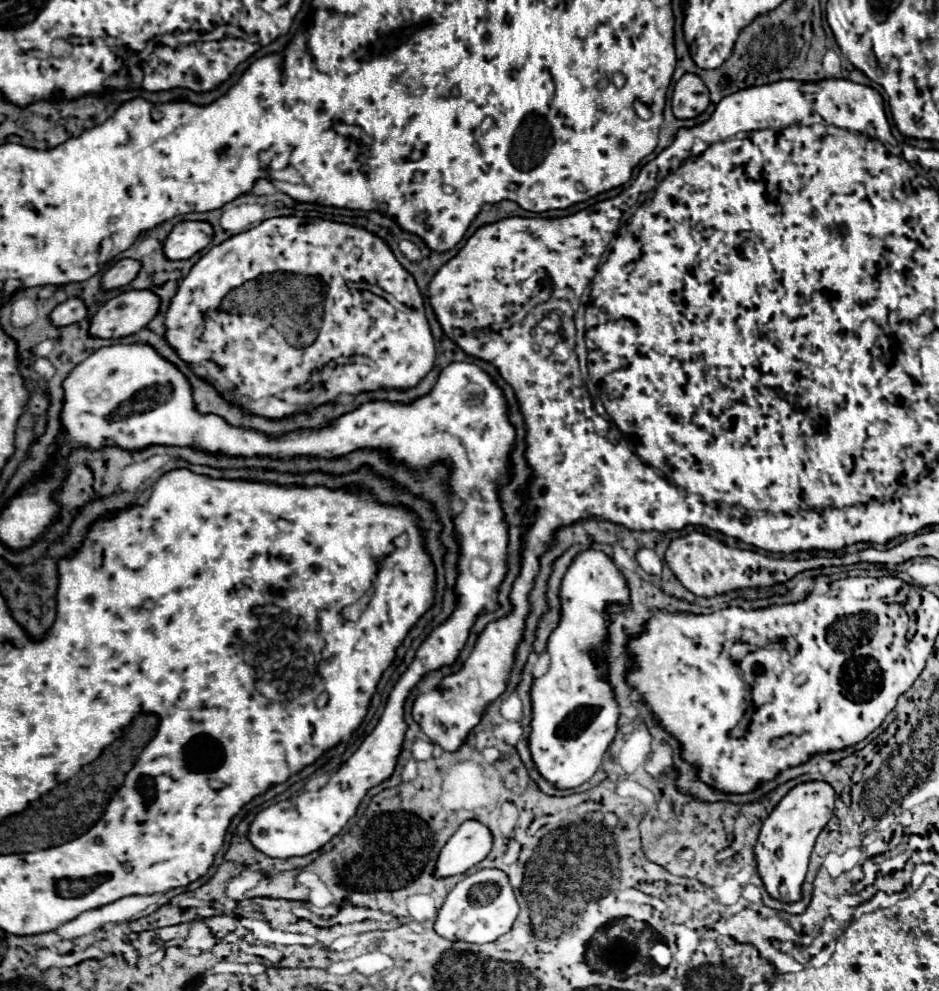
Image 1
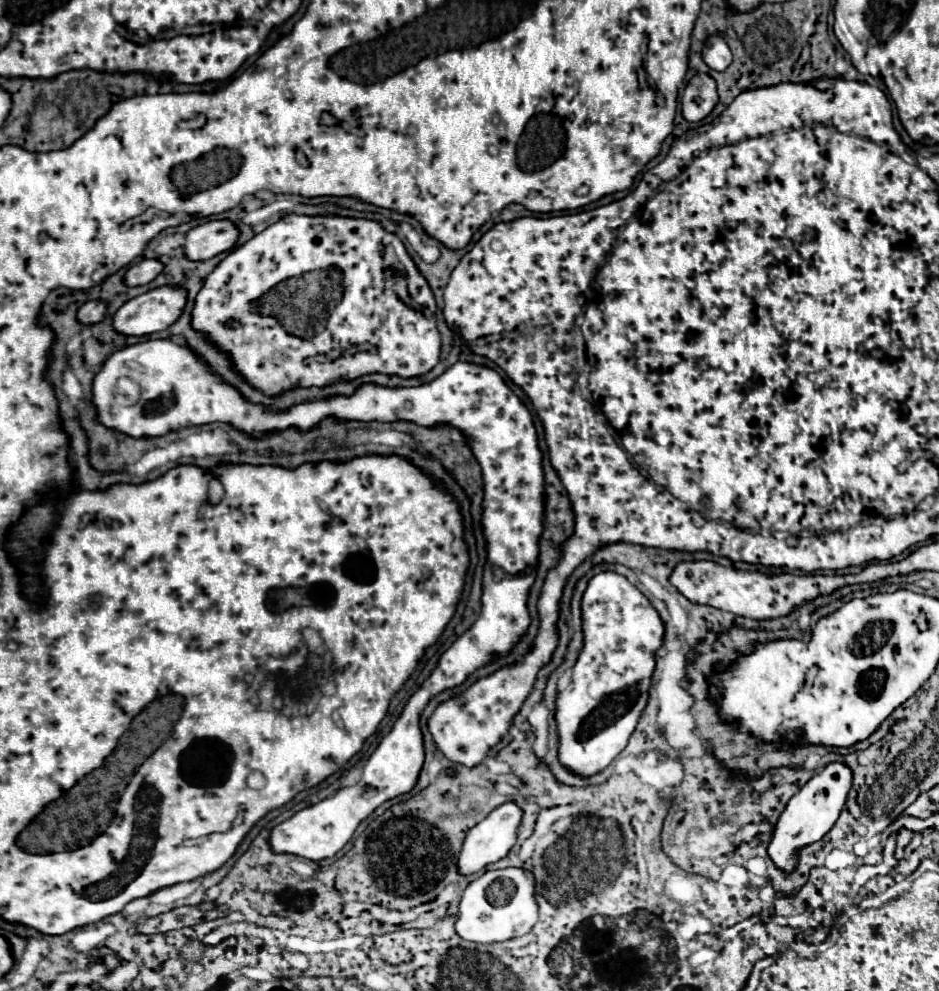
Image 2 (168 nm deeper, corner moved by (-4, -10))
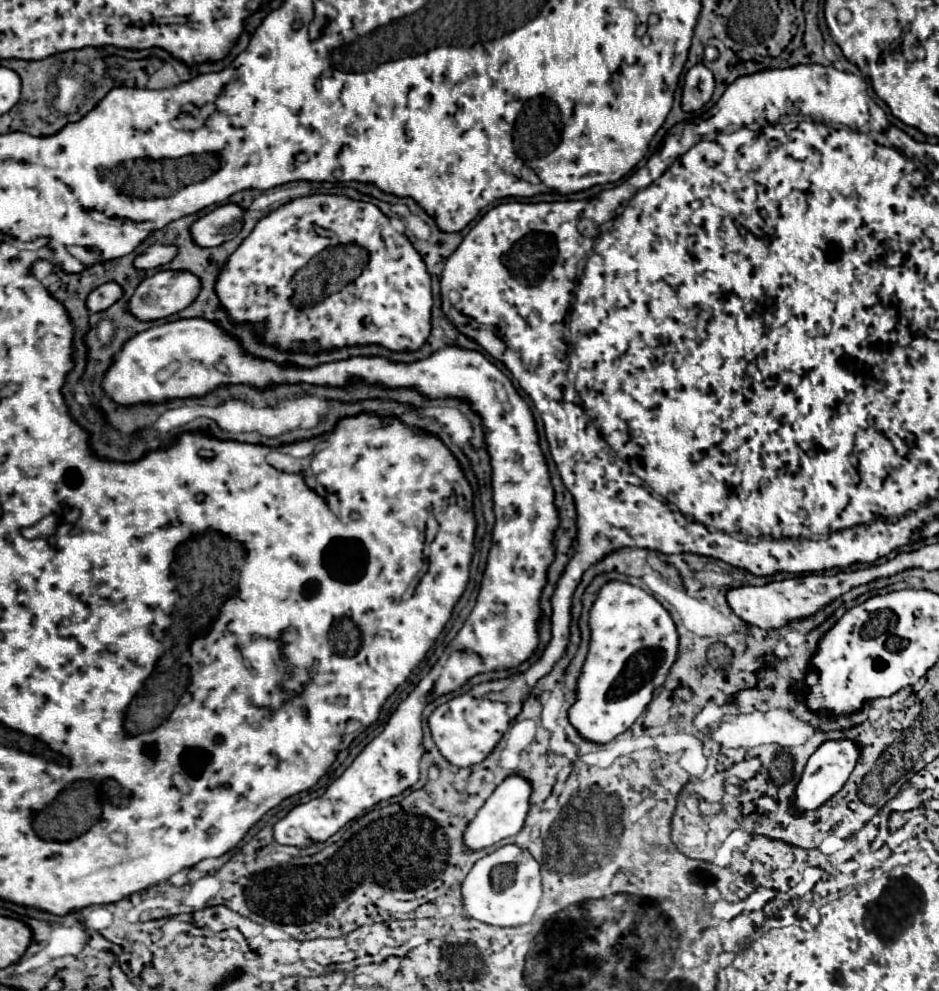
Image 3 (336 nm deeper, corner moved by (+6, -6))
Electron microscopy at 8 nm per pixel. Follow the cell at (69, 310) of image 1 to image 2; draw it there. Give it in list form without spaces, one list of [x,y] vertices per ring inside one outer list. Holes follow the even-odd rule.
[[[89,300],[85,302],[79,310],[77,310],[77,320],[85,326],[91,326],[91,324],[97,324],[103,320],[105,316],[105,304],[101,300]]]

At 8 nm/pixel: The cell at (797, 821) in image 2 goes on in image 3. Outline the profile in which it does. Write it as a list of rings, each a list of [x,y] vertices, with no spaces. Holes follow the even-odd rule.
[[[827,740],[827,742],[823,742],[815,750],[815,754],[809,758],[805,772],[801,776],[801,782],[795,790],[795,794],[797,794],[795,810],[799,810],[799,812],[815,810],[821,804],[825,804],[831,796],[835,796],[843,788],[843,784],[847,782],[847,778],[853,772],[859,756],[861,756],[861,750],[853,740]]]

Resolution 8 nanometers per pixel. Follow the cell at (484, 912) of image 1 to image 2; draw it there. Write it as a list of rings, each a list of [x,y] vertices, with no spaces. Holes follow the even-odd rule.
[[[505,868],[485,872],[465,888],[459,904],[455,932],[463,940],[483,946],[527,934],[537,922],[537,904],[533,898],[533,888],[535,880],[531,878],[531,874],[527,874],[527,870]]]

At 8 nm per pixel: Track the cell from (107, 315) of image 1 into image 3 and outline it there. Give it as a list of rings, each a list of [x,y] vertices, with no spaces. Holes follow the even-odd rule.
[[[159,270],[155,276],[145,278],[137,286],[135,294],[129,300],[129,312],[133,312],[137,318],[141,318],[145,322],[147,320],[157,320],[157,318],[167,318],[167,316],[177,314],[183,308],[187,308],[197,298],[199,288],[201,288],[201,278],[197,278],[193,272],[187,272],[187,270],[179,270],[179,272]]]

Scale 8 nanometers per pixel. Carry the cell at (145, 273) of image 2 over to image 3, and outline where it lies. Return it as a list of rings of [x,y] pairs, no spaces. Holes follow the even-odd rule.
[[[153,244],[143,254],[139,254],[135,258],[135,266],[139,270],[149,270],[149,268],[165,266],[165,264],[169,264],[177,256],[177,252],[179,252],[177,246],[171,246],[171,244]]]

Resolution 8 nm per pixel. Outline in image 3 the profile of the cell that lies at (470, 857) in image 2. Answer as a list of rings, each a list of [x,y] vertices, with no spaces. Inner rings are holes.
[[[521,774],[507,776],[495,788],[495,792],[489,796],[485,806],[475,816],[475,820],[467,826],[467,830],[465,830],[465,846],[469,846],[471,850],[481,850],[481,848],[489,848],[489,846],[497,844],[503,838],[515,836],[523,828],[523,822],[525,822],[525,816],[527,816],[527,810],[529,810],[531,794],[533,794],[533,786],[525,776],[521,776]]]

